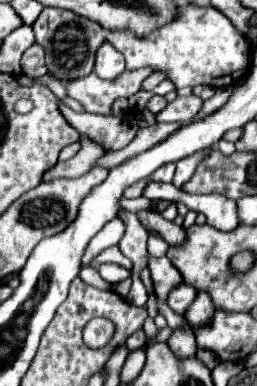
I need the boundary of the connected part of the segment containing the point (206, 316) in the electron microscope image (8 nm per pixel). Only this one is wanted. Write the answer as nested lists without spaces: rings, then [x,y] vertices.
[[[198,292],[198,300],[194,302],[194,308],[186,312],[186,320],[192,326],[210,326],[212,318],[214,318],[214,306],[210,304],[210,296],[206,296],[204,292]]]

